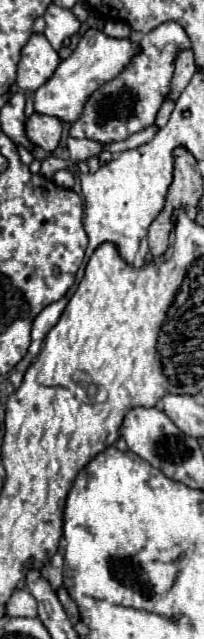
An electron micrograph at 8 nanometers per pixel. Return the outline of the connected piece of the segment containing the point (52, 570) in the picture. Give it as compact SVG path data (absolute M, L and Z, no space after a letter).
M61 552L51 556L49 564L43 566L43 576L49 580L53 590L57 590L63 584L63 554Z

